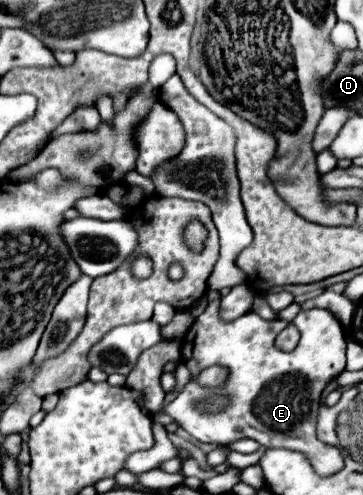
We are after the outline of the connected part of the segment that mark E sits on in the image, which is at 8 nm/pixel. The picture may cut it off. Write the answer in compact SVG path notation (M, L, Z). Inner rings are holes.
M210 302L208 308L194 320L194 324L188 328L188 332L182 336L180 352L182 362L190 370L192 376L196 376L200 370L220 364L230 370L230 378L226 386L222 388L202 388L196 382L188 382L186 388L180 392L180 396L166 406L166 414L170 414L186 432L190 432L200 442L212 442L220 446L230 446L232 442L240 438L252 438L258 444L266 448L292 448L300 450L308 456L312 468L320 476L330 476L342 468L342 456L336 446L326 446L316 438L316 412L320 406L320 394L324 386L344 370L346 366L346 336L340 326L340 322L334 318L332 312L312 308L306 312L300 312L292 324L300 330L300 342L292 352L282 352L274 346L274 338L278 332L286 328L284 320L264 320L256 312L248 312L234 322L218 322L218 308L220 302ZM208 398L226 398L228 408L220 412L204 412L198 408Z

